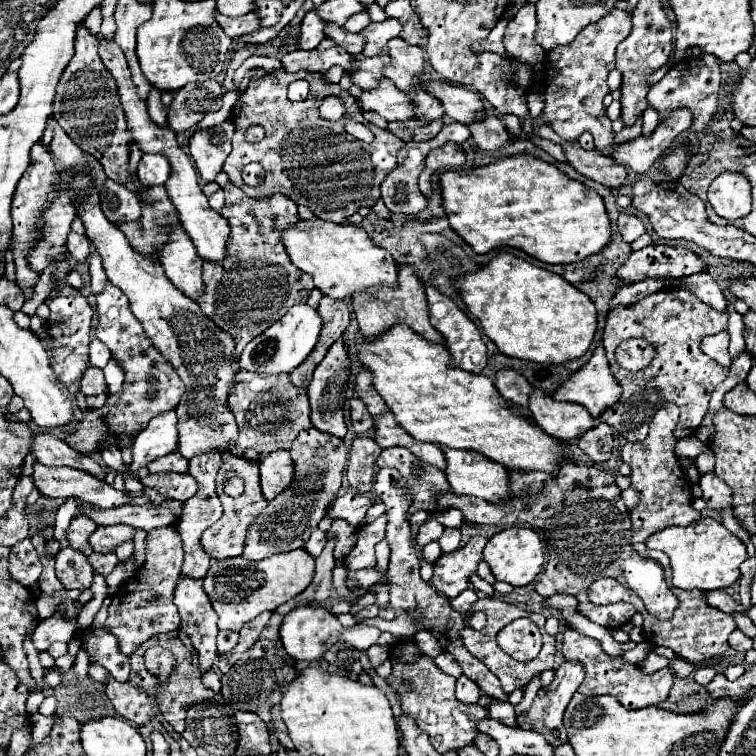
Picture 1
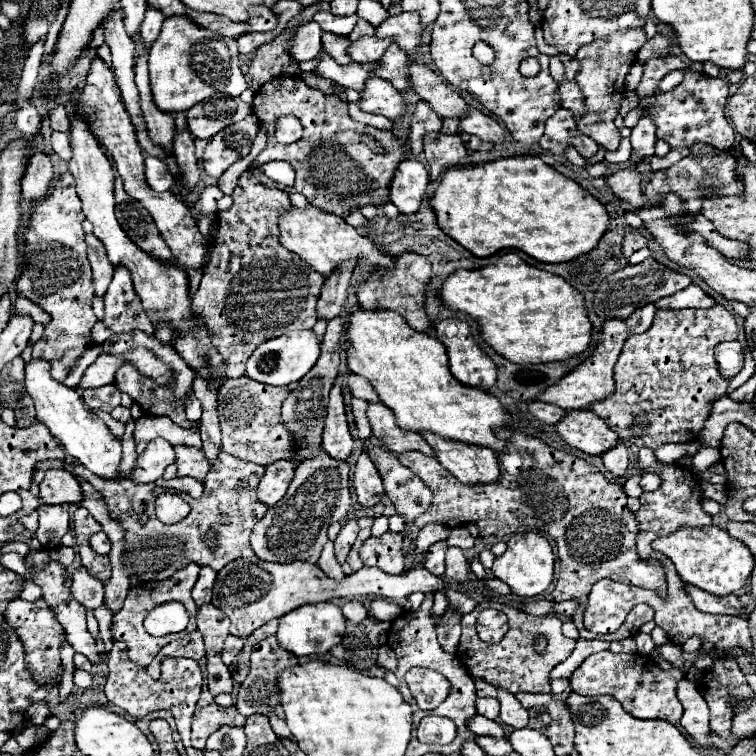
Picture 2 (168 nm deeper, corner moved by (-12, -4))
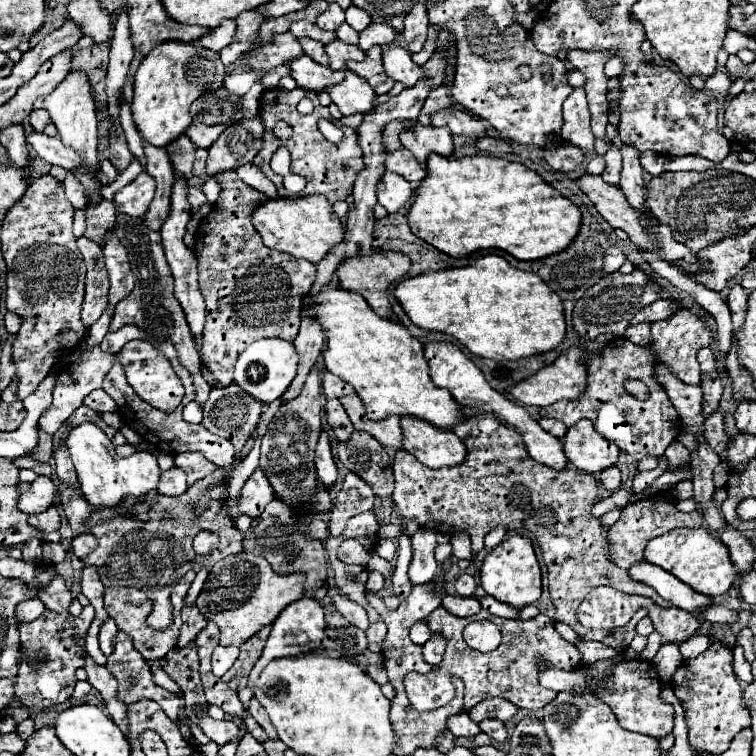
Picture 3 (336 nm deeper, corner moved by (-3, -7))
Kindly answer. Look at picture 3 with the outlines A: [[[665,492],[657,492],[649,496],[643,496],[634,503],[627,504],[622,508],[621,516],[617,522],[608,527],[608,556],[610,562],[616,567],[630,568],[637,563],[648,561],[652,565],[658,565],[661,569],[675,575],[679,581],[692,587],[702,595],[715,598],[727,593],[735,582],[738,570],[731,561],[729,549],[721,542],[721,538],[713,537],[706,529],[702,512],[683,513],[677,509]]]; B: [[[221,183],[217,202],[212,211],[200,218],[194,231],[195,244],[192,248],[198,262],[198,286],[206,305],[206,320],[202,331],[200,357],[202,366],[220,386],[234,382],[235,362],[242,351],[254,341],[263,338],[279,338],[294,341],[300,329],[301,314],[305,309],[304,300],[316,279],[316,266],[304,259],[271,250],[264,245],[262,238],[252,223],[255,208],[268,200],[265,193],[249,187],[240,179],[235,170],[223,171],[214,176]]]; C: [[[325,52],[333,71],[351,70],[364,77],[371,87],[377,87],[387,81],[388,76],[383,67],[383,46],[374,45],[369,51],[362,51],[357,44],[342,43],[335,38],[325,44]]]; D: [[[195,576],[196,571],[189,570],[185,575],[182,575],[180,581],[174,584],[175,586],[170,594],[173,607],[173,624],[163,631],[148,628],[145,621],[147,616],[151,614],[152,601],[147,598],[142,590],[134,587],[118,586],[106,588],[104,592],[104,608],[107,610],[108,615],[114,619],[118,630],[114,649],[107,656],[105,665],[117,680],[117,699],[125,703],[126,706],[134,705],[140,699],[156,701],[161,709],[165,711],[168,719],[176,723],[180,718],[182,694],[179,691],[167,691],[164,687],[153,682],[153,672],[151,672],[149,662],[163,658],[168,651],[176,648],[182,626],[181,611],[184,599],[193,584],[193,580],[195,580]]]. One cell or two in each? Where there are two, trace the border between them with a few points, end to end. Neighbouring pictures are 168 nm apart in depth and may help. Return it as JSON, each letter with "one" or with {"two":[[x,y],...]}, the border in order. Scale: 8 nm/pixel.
{"A":{"two":[[704,525],[697,527],[675,527],[653,537],[643,550],[643,555],[646,559]]},"B":"one","C":{"two":[[366,51],[365,58],[362,60],[350,59],[345,64],[346,68]]},"D":{"two":[[118,631],[120,630],[128,636],[134,648],[148,662]]}}

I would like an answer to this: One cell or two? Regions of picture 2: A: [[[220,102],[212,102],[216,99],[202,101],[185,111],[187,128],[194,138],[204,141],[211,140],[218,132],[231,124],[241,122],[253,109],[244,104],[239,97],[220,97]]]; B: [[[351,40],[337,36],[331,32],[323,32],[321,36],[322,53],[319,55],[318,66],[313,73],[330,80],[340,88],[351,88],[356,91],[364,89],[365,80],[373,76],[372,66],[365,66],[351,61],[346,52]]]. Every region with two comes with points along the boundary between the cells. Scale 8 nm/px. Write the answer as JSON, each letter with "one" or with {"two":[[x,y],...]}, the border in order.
{"A":"one","B":{"two":[[322,52],[327,53],[340,64],[346,64],[351,61]]}}

